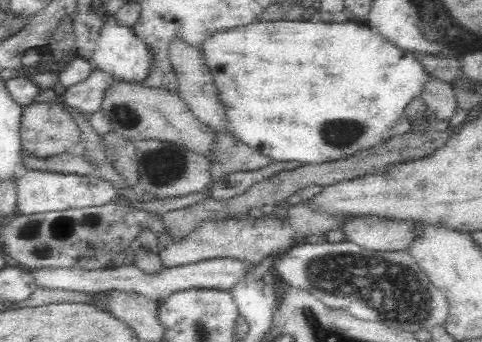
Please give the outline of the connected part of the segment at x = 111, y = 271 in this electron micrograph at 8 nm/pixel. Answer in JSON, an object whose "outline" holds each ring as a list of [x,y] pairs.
{"outline":[[[221,258],[207,259],[185,266],[164,268],[161,273],[148,274],[139,269],[134,263],[124,264],[120,261],[105,268],[83,269],[68,267],[36,267],[23,268],[31,274],[38,288],[43,290],[65,290],[81,293],[97,293],[109,291],[109,289],[119,289],[120,291],[137,291],[143,293],[148,299],[154,301],[167,298],[175,291],[185,291],[191,289],[217,289],[229,291],[233,284],[241,281],[242,273],[251,265],[244,265],[242,261],[236,259]]]}

